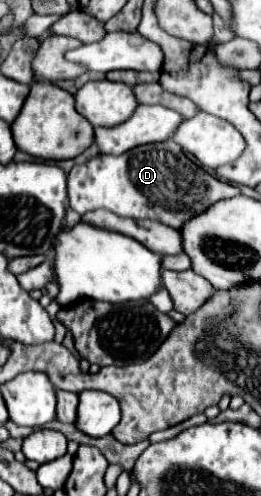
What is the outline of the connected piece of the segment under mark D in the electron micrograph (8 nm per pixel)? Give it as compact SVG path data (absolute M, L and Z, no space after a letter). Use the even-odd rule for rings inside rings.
M171 139L163 141L163 143L139 145L139 147L125 151L121 155L99 155L99 157L89 159L83 165L75 165L67 175L67 191L69 191L69 207L73 211L77 211L79 215L83 215L87 211L95 211L95 209L107 209L119 217L161 221L173 229L181 229L189 219L201 215L217 201L241 195L239 187L219 181L217 177L213 177L211 173L207 173L199 165L195 165L179 149L179 145L173 143Z

